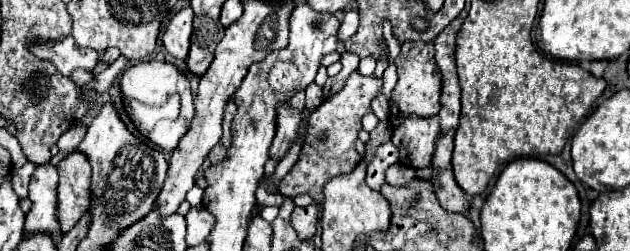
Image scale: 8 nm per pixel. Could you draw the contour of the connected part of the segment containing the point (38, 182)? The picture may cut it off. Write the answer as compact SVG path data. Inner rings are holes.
M51 163L39 165L29 181L29 195L33 203L25 219L25 235L57 233L57 167Z

